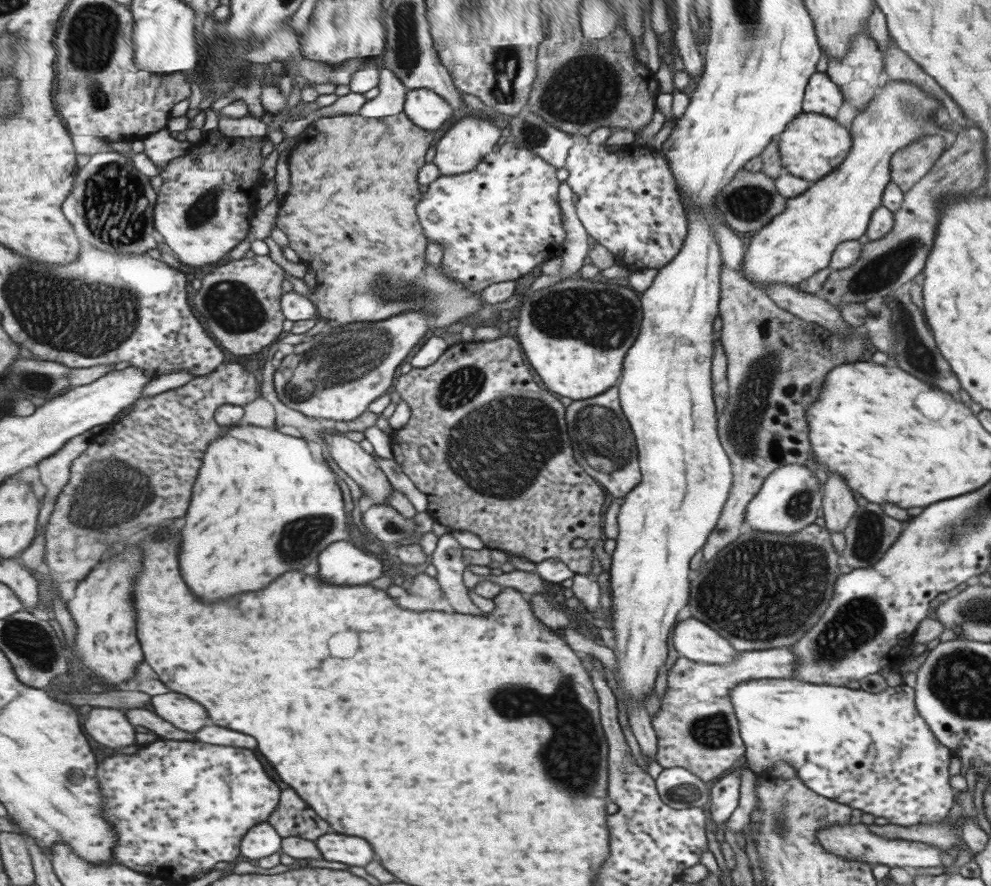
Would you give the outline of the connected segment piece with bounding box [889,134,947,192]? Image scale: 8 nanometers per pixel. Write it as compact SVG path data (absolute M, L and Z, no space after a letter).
M938 134L923 135L914 140L890 159L890 182L907 192L928 174L946 147L943 137Z

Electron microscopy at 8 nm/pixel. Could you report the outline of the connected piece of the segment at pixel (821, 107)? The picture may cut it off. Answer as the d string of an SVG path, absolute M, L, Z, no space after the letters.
M815 72L809 78L802 99L802 112L814 112L823 116L837 116L837 110L843 99L841 89L826 75Z

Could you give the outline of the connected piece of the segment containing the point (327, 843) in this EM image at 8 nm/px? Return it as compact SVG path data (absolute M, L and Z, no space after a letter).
M324 834L317 840L323 858L329 862L343 862L349 866L365 866L373 860L373 852L369 844L357 836L343 834Z

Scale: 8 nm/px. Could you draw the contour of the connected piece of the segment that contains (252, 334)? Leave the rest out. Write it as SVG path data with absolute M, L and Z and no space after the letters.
M269 255L235 259L220 265L202 278L201 291L193 293L191 304L200 312L201 318L207 323L208 331L215 336L215 340L219 340L219 344L223 344L223 348L227 348L233 355L257 357L285 333L284 325L287 318L282 311L283 280L285 270L275 260L271 260Z

